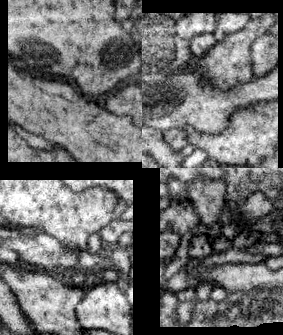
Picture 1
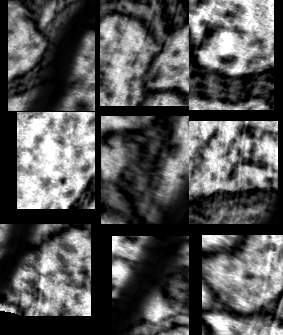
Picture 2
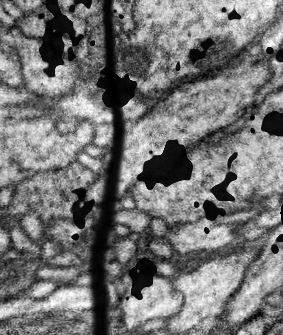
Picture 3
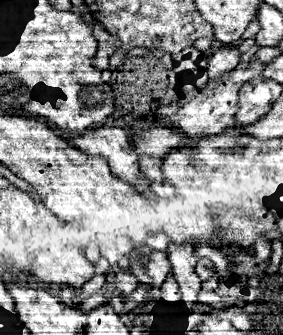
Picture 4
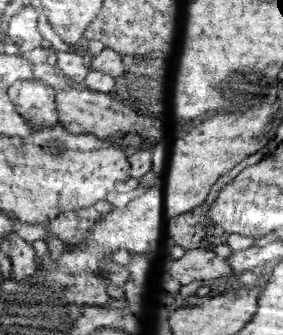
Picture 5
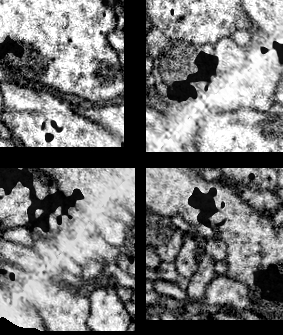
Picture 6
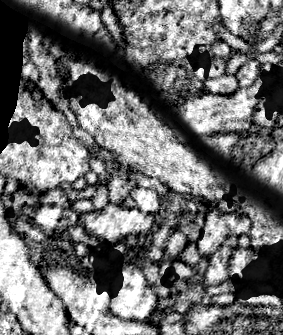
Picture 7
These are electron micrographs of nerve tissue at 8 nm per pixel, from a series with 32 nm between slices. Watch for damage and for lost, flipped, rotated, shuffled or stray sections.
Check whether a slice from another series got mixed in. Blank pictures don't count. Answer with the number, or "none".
2

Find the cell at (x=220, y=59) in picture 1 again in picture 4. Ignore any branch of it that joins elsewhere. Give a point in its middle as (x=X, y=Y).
(x=212, y=109)

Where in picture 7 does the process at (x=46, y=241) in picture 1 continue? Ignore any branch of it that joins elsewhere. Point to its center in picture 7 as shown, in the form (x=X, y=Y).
(x=113, y=221)

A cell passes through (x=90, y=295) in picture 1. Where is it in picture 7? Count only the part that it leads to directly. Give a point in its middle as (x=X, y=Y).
(x=131, y=299)

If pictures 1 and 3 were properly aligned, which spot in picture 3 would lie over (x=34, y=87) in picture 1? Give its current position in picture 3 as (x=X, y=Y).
(x=212, y=86)

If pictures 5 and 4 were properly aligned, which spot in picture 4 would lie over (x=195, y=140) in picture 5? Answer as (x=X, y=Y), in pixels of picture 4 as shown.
(x=55, y=145)

